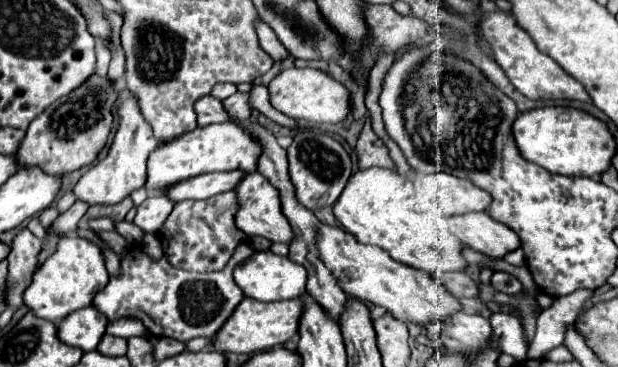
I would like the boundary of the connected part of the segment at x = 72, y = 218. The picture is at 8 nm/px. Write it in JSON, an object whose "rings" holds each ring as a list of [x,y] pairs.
{"rings":[[[76,201],[70,209],[60,214],[51,224],[51,228],[46,228],[46,233],[56,232],[60,236],[71,236],[76,234],[76,229],[82,217],[88,210],[89,205],[82,201]]]}

